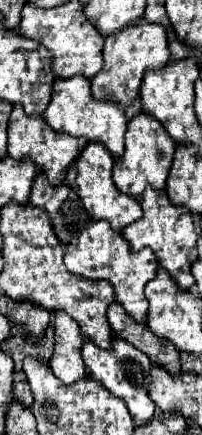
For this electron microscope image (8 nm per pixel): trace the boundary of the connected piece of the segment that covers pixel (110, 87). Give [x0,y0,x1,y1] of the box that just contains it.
[92,19,170,107]

